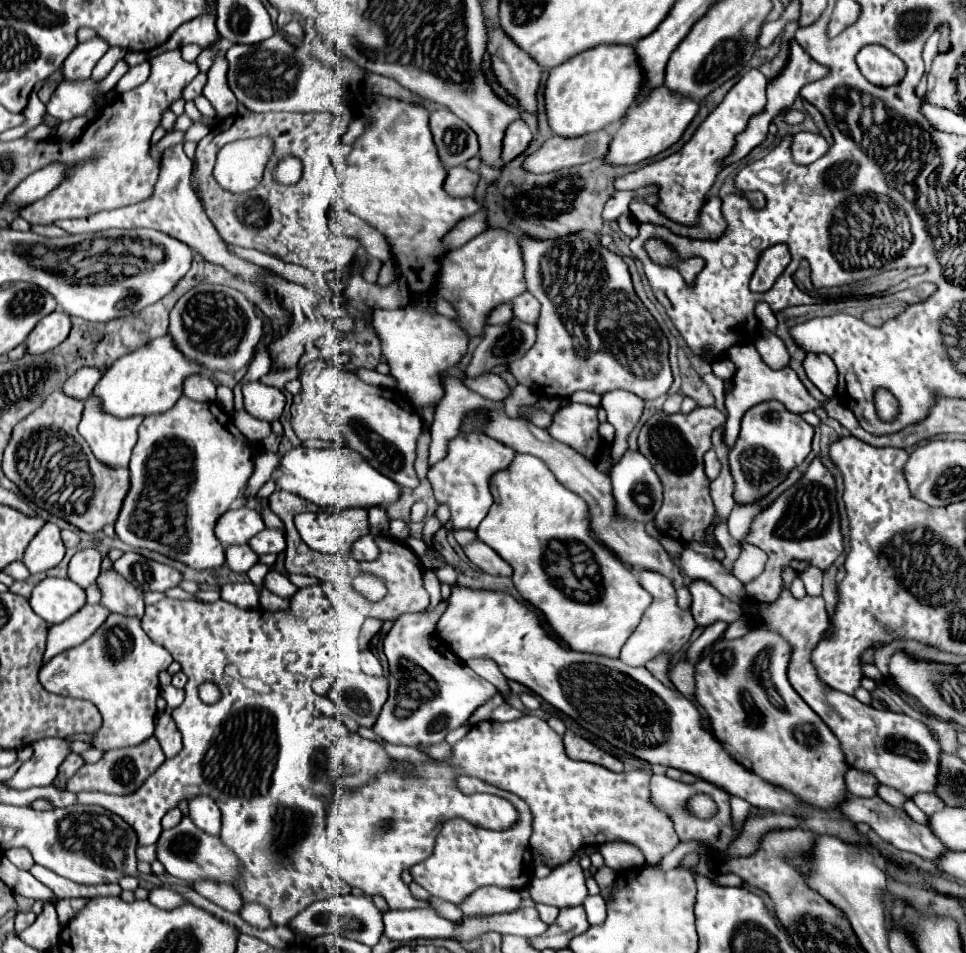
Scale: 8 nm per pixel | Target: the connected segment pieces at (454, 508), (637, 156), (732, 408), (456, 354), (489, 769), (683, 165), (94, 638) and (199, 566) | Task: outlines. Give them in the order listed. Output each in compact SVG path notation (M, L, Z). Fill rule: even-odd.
M458 434L448 440L448 454L444 460L436 462L428 470L428 480L432 484L434 496L438 504L446 504L452 514L452 530L464 528L478 528L478 524L486 518L490 510L490 490L488 480L494 472L508 468L514 450L506 448L498 440L490 436L476 436L476 434Z
M666 86L652 90L648 98L644 98L640 104L628 110L620 128L614 132L614 138L608 146L604 160L610 166L632 166L658 156L660 152L670 148L674 142L678 142L678 138L682 136L690 120L696 116L696 112L698 112L698 102L688 100L684 96L676 96Z
M744 344L744 346L736 346L736 348L728 350L728 358L736 364L736 376L732 378L732 384L726 390L726 412L728 414L726 414L726 424L724 424L724 430L722 430L726 446L730 446L730 448L734 446L744 412L748 408L752 408L754 404L758 404L758 402L780 400L790 412L796 412L796 414L814 410L818 406L818 402L808 394L808 390L804 388L804 384L800 382L800 378L796 376L796 372L790 366L780 368L780 370L772 370L762 360L762 356L758 354L754 344Z
M404 306L398 310L374 310L372 324L380 338L382 356L390 366L390 374L398 380L398 388L414 406L438 404L444 396L444 388L440 388L440 372L458 364L468 346L468 338L454 320L432 316L414 306Z
M524 716L520 720L512 722L494 722L484 720L464 736L458 744L454 744L452 758L444 760L440 766L424 766L424 764L412 764L412 762L396 762L400 770L396 772L384 772L376 776L376 780L368 782L366 786L354 790L354 792L340 792L340 796L334 800L334 806L330 806L328 812L328 838L334 840L336 852L340 854L340 878L346 880L350 886L360 888L366 894L382 894L390 908L394 910L418 908L428 906L428 902L416 900L408 886L400 880L402 870L412 868L414 864L426 860L432 854L434 838L440 832L440 824L448 818L466 819L476 826L488 828L488 830L506 830L510 828L518 814L514 806L498 796L488 793L464 795L454 784L454 778L460 774L476 776L486 780L492 786L498 786L502 790L518 794L522 800L528 802L532 810L532 835L530 846L532 852L539 853L550 869L564 864L572 858L572 854L580 846L600 846L606 842L630 842L638 846L648 864L658 862L662 856L666 856L670 850L676 848L678 836L674 832L672 820L664 810L660 810L656 804L652 804L650 798L650 772L632 770L632 772L612 772L604 766L572 760L566 754L562 736L556 734L546 720L538 716Z
M748 70L738 84L732 86L732 90L724 96L724 100L718 104L716 110L710 112L706 124L702 122L690 142L686 142L676 154L652 162L636 172L630 172L626 176L616 178L614 186L616 190L634 190L646 184L658 184L660 186L660 202L658 208L672 220L680 224L696 224L696 216L700 214L700 208L706 200L706 192L712 188L716 174L722 170L722 158L732 150L734 136L742 132L748 124L746 118L758 114L766 104L766 88L764 88L764 74L760 70Z
M110 612L104 624L84 644L66 650L62 656L54 656L42 666L40 684L48 692L94 702L104 724L92 742L100 750L114 750L122 746L136 746L154 734L154 718L158 712L156 698L160 694L158 672L166 670L170 662L170 652L148 638L138 616ZM116 626L132 636L132 646L124 650L122 658L114 658L114 648L106 638L106 634Z
M186 396L168 412L146 416L138 434L138 444L130 460L130 488L114 524L118 538L132 548L156 550L196 570L220 568L224 564L224 546L216 540L214 526L250 480L256 442L246 440L216 402L196 402Z

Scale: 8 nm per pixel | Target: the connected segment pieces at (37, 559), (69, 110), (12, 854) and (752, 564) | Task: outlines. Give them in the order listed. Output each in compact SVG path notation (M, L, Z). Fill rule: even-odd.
M46 522L42 530L32 538L30 546L24 552L24 564L32 574L46 572L54 568L66 554L66 546L60 536L60 528L52 522Z
M120 60L104 80L86 78L60 82L46 106L48 114L52 114L58 120L72 120L78 116L94 120L100 112L98 98L110 92L118 84L118 80L126 74L126 70L128 70L126 62Z
M10 848L8 852L6 852L6 858L12 862L12 864L16 864L18 868L22 868L22 870L30 870L36 862L34 862L34 858L24 850L24 848Z
M742 544L740 558L734 562L734 576L746 584L748 580L756 578L764 570L766 562L768 562L768 556L764 550L752 544Z

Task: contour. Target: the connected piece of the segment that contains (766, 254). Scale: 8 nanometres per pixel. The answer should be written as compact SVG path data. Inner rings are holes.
M776 244L762 252L756 272L752 274L750 290L752 292L768 292L776 278L784 272L784 268L790 264L792 256L786 244Z

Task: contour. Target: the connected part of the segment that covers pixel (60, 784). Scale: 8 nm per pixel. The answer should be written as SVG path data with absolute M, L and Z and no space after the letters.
M70 754L70 756L60 764L58 776L56 776L56 780L54 780L54 786L60 788L60 790L66 790L68 780L70 780L84 764L86 764L86 762L84 762L82 754Z

